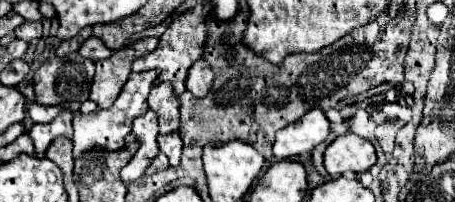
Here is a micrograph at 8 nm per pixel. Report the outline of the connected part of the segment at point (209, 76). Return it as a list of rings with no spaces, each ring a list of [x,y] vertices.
[[[196,60],[188,70],[186,90],[190,90],[198,98],[206,96],[206,92],[212,88],[212,80],[214,80],[214,72],[206,64],[206,60]]]

